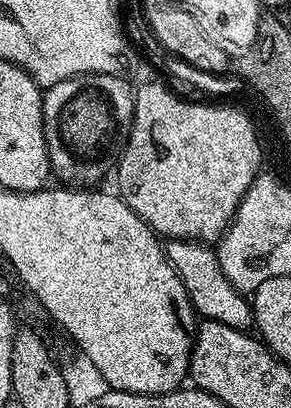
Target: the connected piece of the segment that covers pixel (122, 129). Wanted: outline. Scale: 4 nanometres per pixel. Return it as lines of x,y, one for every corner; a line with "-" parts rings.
76,75
73,79
58,81
53,87
43,92
44,104
44,136
48,150
48,162
53,176
56,175
61,184
71,185
76,189
88,189
104,174
111,172
117,166
120,152
128,140
128,131
132,127
134,113
133,84
127,83
127,78
119,75

